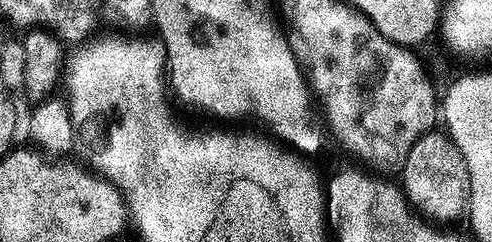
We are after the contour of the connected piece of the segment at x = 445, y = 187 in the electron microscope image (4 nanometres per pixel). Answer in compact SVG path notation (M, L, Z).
M427 131L418 137L403 159L400 188L407 201L421 216L434 223L450 223L468 209L468 182L466 164L460 151L445 132Z

